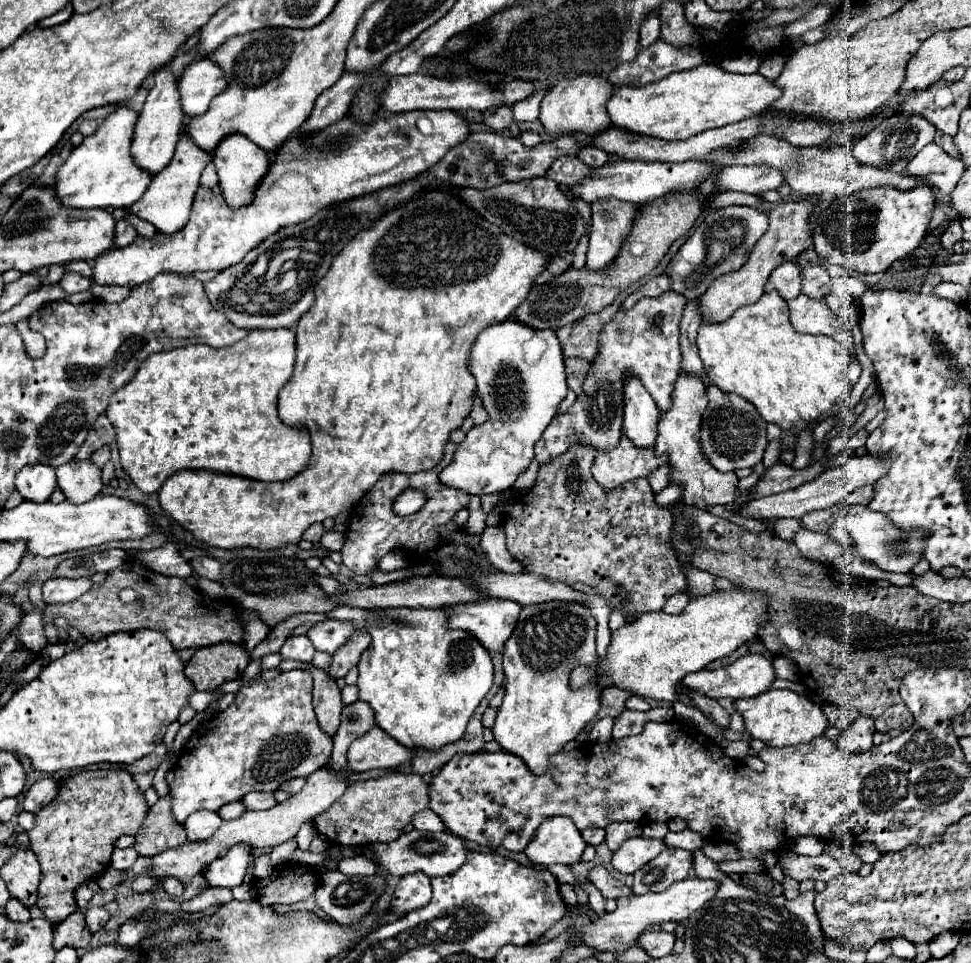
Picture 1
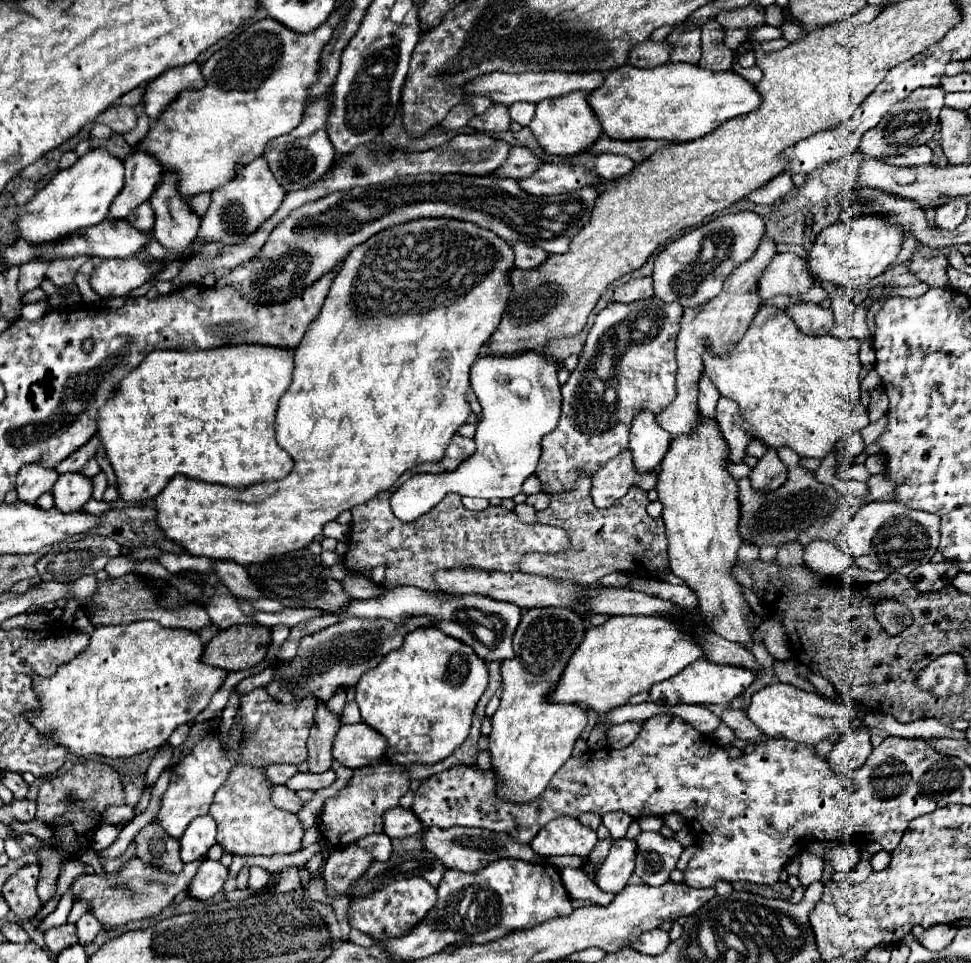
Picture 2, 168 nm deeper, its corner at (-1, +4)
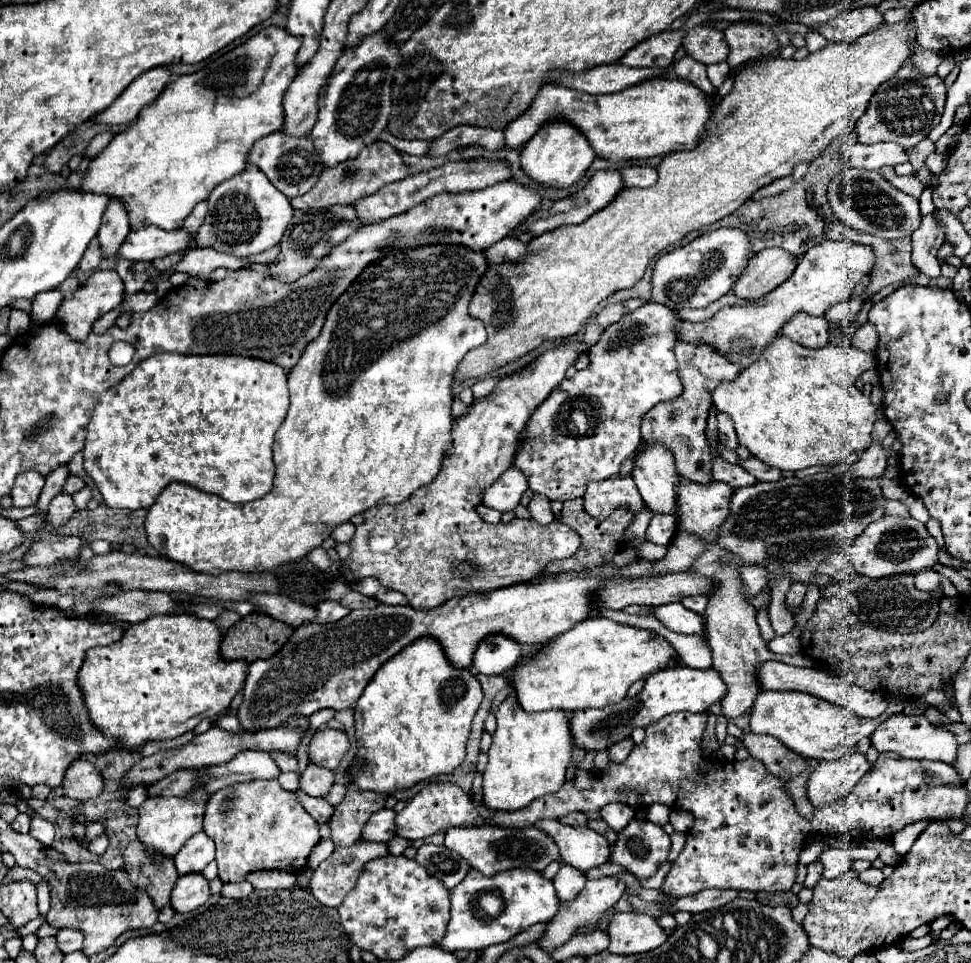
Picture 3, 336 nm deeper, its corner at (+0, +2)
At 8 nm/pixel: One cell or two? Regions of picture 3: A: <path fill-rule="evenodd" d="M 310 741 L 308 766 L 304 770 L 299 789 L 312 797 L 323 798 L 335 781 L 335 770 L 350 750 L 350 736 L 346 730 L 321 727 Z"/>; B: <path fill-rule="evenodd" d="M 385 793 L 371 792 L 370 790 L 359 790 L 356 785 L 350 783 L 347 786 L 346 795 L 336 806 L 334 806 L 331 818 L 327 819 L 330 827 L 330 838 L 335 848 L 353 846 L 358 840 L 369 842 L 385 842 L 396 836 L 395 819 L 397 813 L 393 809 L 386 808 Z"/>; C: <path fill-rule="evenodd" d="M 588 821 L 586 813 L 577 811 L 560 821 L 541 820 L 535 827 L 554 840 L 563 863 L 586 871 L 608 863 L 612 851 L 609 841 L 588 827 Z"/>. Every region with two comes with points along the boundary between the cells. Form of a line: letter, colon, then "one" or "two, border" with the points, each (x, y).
A: two, border (309, 761), (314, 761), (334, 771)
B: two, border (384, 806), (368, 819), (361, 830), (361, 838)
C: two, border (558, 821), (570, 825), (587, 826)

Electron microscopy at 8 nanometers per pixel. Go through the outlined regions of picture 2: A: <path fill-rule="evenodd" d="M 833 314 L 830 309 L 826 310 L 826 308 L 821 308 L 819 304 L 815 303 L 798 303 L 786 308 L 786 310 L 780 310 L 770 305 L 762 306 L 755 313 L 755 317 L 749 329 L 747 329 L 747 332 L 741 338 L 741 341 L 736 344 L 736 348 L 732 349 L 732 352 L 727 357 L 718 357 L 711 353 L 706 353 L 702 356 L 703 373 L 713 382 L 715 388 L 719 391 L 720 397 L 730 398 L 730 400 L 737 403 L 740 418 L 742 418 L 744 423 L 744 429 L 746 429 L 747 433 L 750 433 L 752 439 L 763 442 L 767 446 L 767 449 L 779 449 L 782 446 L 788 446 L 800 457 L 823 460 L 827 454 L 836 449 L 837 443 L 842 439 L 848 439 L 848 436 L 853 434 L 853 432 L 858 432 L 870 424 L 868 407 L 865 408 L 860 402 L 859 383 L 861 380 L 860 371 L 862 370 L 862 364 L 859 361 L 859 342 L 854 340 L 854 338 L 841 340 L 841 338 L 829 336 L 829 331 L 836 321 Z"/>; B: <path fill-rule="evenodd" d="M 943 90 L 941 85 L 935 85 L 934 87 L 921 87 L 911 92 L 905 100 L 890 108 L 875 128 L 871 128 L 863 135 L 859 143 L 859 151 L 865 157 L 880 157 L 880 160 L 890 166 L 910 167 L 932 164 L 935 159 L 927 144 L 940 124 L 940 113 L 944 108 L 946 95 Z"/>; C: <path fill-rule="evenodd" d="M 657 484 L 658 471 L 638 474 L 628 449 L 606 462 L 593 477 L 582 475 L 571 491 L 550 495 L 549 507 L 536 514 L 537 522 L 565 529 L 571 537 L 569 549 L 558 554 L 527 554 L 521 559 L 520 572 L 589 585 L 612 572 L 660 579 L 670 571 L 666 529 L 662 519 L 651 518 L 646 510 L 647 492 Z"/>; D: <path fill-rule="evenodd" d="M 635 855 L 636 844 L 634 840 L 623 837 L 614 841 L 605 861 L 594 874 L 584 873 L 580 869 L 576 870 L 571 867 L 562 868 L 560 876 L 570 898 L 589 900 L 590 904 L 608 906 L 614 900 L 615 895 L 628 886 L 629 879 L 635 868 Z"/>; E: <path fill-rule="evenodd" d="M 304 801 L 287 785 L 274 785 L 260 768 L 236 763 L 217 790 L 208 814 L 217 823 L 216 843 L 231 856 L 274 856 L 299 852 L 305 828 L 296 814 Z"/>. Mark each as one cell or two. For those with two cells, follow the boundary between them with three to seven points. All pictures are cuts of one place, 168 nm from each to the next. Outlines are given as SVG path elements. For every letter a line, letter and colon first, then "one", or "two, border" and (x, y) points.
A: two, border (785, 310), (792, 321), (804, 333), (814, 336), (828, 334)
B: two, border (926, 145), (907, 147), (901, 153), (880, 157)
C: two, border (592, 477), (590, 494), (593, 503), (600, 508), (612, 505), (632, 486), (646, 492)
D: two, border (592, 874), (591, 878), (600, 889), (614, 895)
E: two, border (274, 785), (270, 791), (270, 800), (278, 807), (283, 807), (295, 813)

